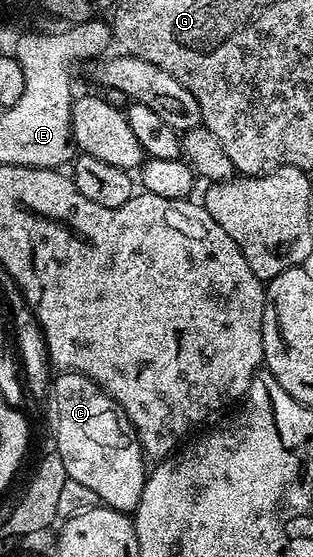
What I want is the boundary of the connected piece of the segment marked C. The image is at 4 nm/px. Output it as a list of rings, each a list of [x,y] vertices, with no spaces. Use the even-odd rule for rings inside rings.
[[[61,372],[54,381],[54,406],[56,405],[56,447],[55,452],[60,455],[63,466],[66,467],[66,475],[69,481],[74,483],[83,483],[85,487],[90,487],[90,491],[94,491],[94,495],[98,495],[101,506],[116,509],[119,513],[131,514],[138,507],[138,503],[142,499],[142,491],[148,484],[149,470],[144,469],[144,461],[146,462],[146,454],[143,446],[140,445],[140,436],[136,433],[135,427],[130,419],[124,414],[124,408],[117,403],[107,391],[98,383],[94,383],[86,375],[81,373],[65,373]]]

